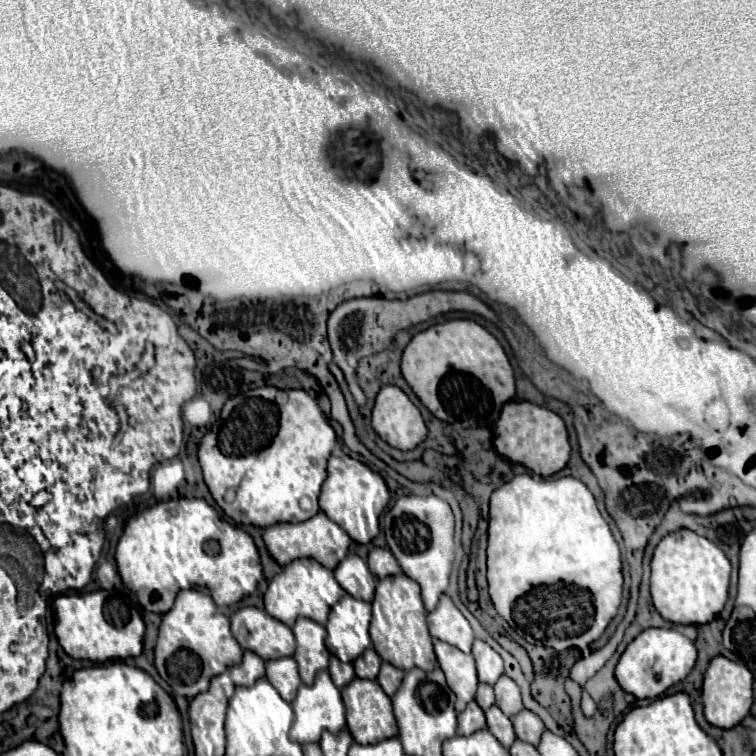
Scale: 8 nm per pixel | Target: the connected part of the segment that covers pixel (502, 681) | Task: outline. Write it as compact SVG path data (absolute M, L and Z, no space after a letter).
M500 676L498 682L494 684L494 694L496 694L496 706L506 714L506 716L516 716L520 710L524 710L522 706L522 698L520 698L520 688L516 686L516 682L508 676Z

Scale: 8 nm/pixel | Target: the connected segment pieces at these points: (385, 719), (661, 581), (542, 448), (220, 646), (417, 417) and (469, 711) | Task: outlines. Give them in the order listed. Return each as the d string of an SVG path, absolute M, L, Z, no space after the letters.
M354 678L348 686L342 688L342 700L346 706L346 728L356 742L376 744L380 740L386 740L386 738L392 738L398 734L396 718L392 714L392 702L384 694L384 690L380 688L378 682Z
M682 528L664 536L654 550L650 594L654 608L668 622L696 626L712 622L726 604L728 584L730 560L716 544L692 530Z
M508 402L504 404L494 428L494 446L498 454L510 462L518 462L530 468L534 474L552 476L562 470L570 458L568 432L562 418L532 402Z
M184 590L176 596L170 612L162 616L154 658L158 674L168 682L172 692L190 700L208 690L210 678L222 674L234 664L240 664L242 648L230 634L230 620L216 610L214 600L198 590Z
M382 386L372 408L374 432L398 450L412 450L426 438L420 410L398 386Z
M470 702L464 712L458 714L458 734L460 736L470 736L472 732L480 730L486 726L486 718L482 708L476 702Z

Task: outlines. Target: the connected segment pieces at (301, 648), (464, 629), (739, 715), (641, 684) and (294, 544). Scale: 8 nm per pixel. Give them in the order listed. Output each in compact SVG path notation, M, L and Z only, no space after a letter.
M298 618L292 626L296 636L294 660L298 662L300 678L304 684L312 684L316 672L328 668L328 648L326 648L326 628L310 618Z
M442 594L438 608L428 614L428 630L434 638L448 642L462 652L472 650L474 642L474 632L468 624L468 620L462 616L462 612L454 606L454 602Z
M716 656L710 660L708 670L704 674L702 686L702 704L704 716L712 726L718 728L734 728L748 716L752 706L752 672L741 660L733 661L724 656Z
M646 628L624 650L616 664L618 684L636 698L656 698L672 684L684 680L696 664L696 648L674 628Z
M318 512L316 516L312 516L312 518L304 520L304 522L298 522L298 524L282 522L282 524L268 526L264 530L264 544L266 544L268 552L272 554L272 558L280 566L290 564L296 558L314 558L324 568L334 570L344 560L344 556L348 554L350 542L352 542L350 536L336 522L332 522L324 512Z

